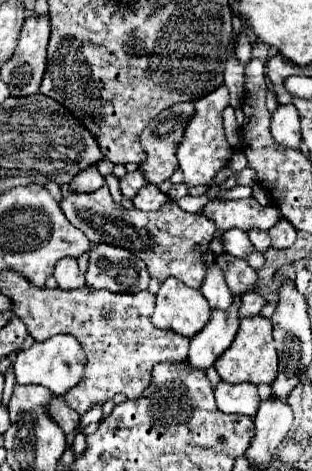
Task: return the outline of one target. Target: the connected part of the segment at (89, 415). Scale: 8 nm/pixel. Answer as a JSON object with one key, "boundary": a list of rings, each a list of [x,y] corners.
{"boundary":[[[96,404],[96,406],[90,408],[90,412],[86,412],[86,414],[80,418],[80,430],[78,430],[78,432],[82,432],[84,426],[88,426],[90,422],[100,422],[100,418],[102,418],[102,406]]]}

